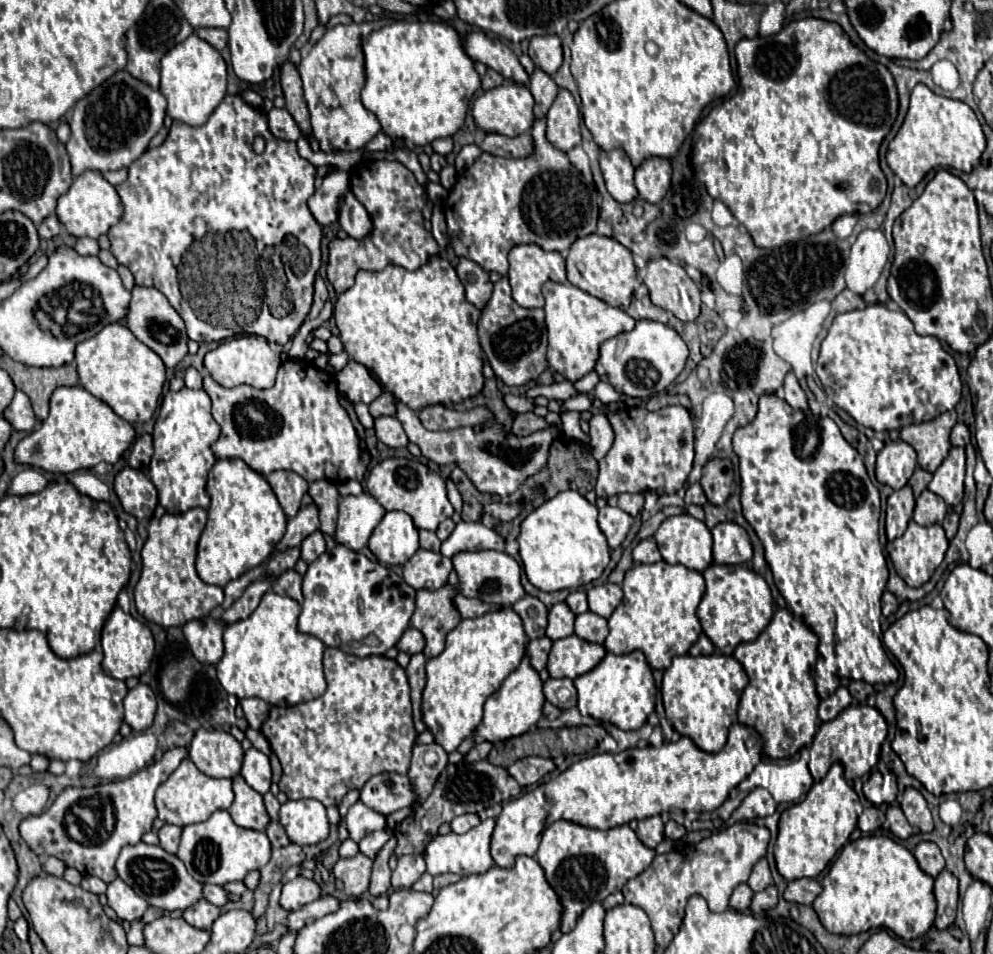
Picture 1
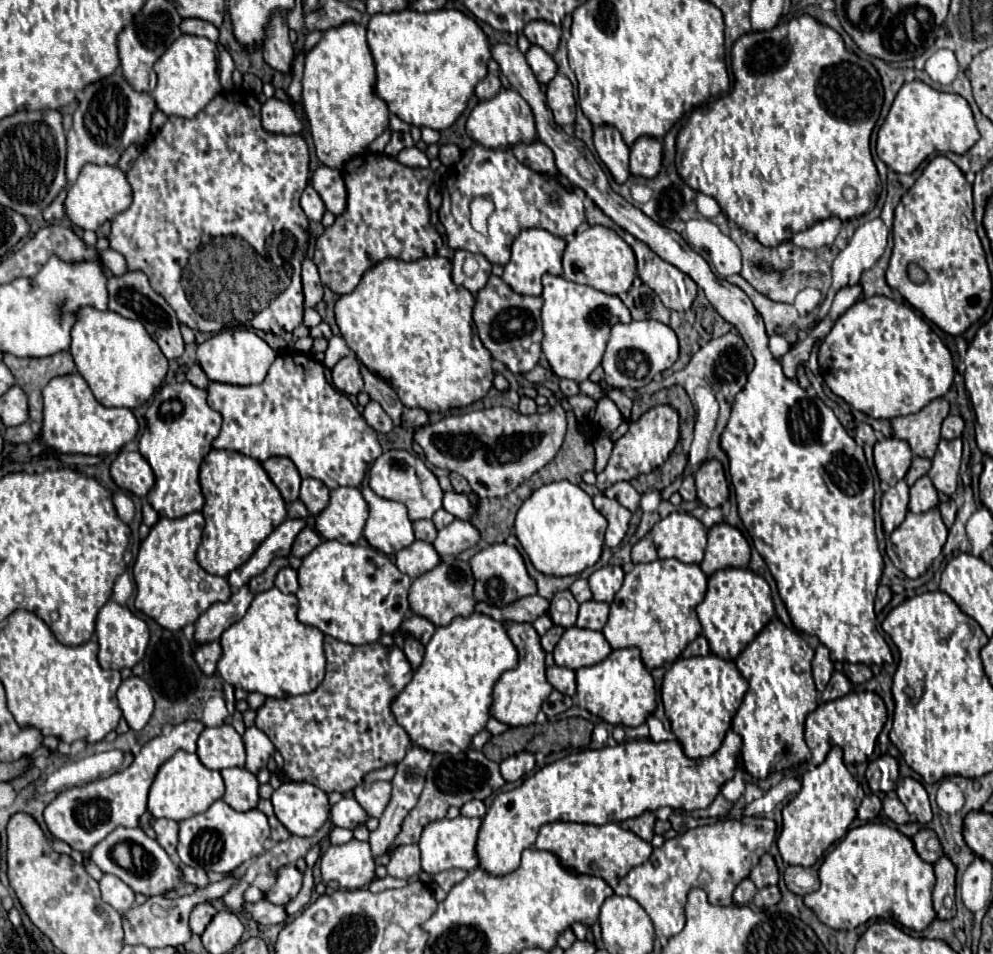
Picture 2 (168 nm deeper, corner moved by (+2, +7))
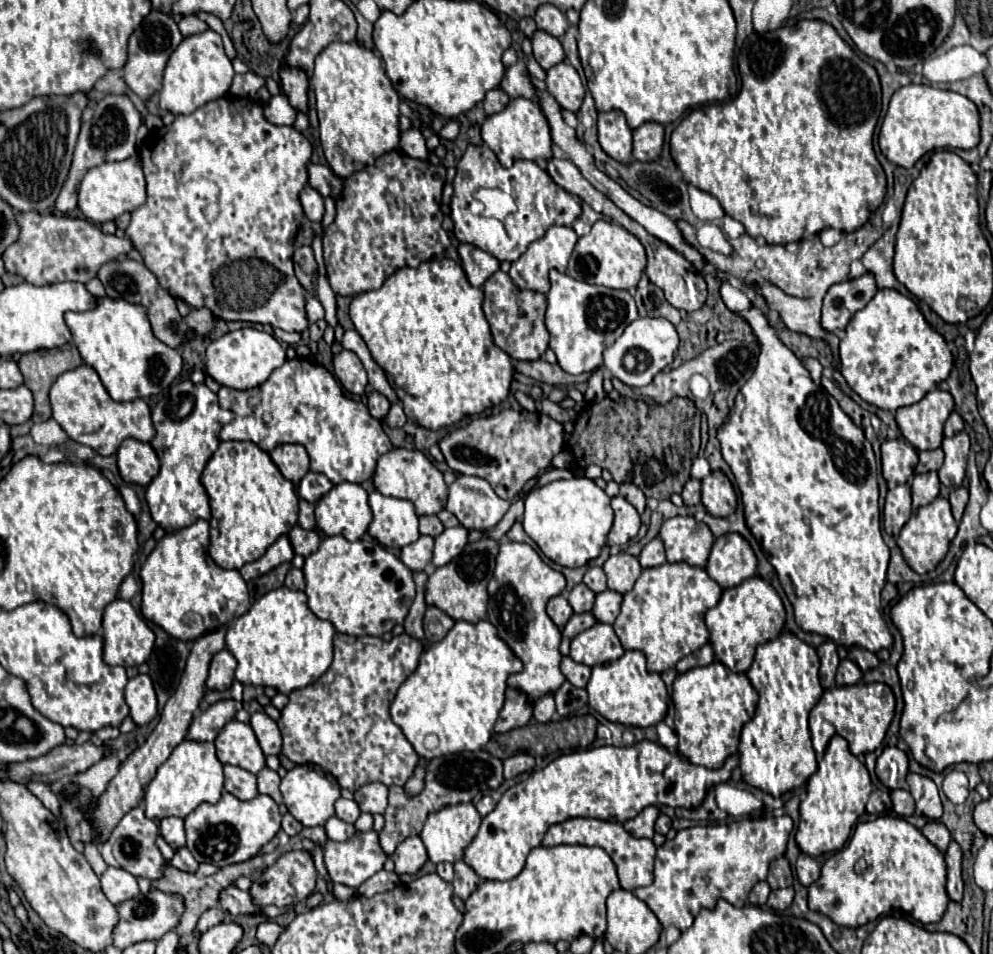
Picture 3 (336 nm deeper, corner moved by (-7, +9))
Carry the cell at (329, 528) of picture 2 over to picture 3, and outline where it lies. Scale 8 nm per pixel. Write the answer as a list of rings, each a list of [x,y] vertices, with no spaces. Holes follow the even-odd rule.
[[[340,483],[316,503],[316,523],[324,535],[344,535],[358,541],[372,523],[368,493],[354,483]]]

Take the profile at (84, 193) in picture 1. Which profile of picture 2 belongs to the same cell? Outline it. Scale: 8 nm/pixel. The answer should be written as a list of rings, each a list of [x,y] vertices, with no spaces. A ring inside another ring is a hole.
[[[85,165],[79,173],[79,179],[71,185],[65,199],[65,213],[73,225],[81,229],[97,229],[105,221],[111,221],[115,215],[125,211],[131,205],[131,185],[127,183],[125,171],[111,165]]]

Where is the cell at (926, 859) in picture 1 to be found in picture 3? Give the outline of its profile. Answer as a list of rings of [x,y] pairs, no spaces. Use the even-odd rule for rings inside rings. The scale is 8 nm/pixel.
[[[928,821],[926,827],[922,829],[922,833],[924,833],[924,837],[926,837],[938,851],[946,853],[948,843],[952,841],[952,837],[950,837],[948,829],[944,827],[944,823],[940,823],[940,821]]]

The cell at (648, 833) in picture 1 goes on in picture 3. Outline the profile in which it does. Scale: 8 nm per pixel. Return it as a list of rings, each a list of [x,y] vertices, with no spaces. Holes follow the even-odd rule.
[[[650,805],[640,815],[636,815],[630,821],[626,821],[624,829],[630,835],[634,835],[634,837],[648,837],[648,839],[652,839],[654,837],[654,823],[656,823],[658,815],[660,815],[660,811],[654,805]]]

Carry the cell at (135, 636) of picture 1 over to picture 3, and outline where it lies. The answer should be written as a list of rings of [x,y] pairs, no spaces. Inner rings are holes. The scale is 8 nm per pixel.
[[[124,599],[112,601],[104,611],[104,661],[108,665],[122,665],[122,667],[138,667],[142,665],[154,647],[154,633],[142,619],[142,615]]]

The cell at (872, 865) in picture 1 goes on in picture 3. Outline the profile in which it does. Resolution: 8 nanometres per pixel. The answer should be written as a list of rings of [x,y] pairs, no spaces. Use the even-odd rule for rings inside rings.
[[[878,817],[874,821],[858,823],[850,841],[822,865],[820,881],[816,881],[816,885],[812,885],[808,891],[808,907],[812,911],[828,915],[834,923],[844,927],[860,927],[868,921],[878,919],[880,915],[898,911],[924,925],[938,923],[950,901],[946,895],[944,855],[902,817]]]

